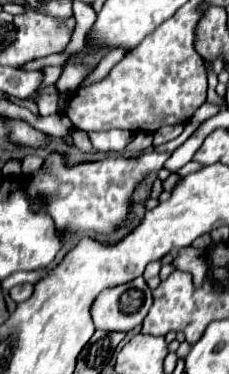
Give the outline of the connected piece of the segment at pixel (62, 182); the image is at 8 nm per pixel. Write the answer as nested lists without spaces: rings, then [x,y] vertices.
[[[147,150],[137,158],[125,158],[125,156],[109,156],[105,160],[97,162],[77,162],[77,164],[67,164],[67,156],[63,152],[49,152],[47,160],[43,166],[35,172],[29,174],[29,186],[27,186],[27,198],[33,210],[45,210],[55,222],[59,230],[75,232],[75,234],[113,234],[119,230],[123,216],[127,218],[131,210],[131,196],[135,192],[135,186],[151,172],[159,172],[169,158],[167,152],[155,152]]]

